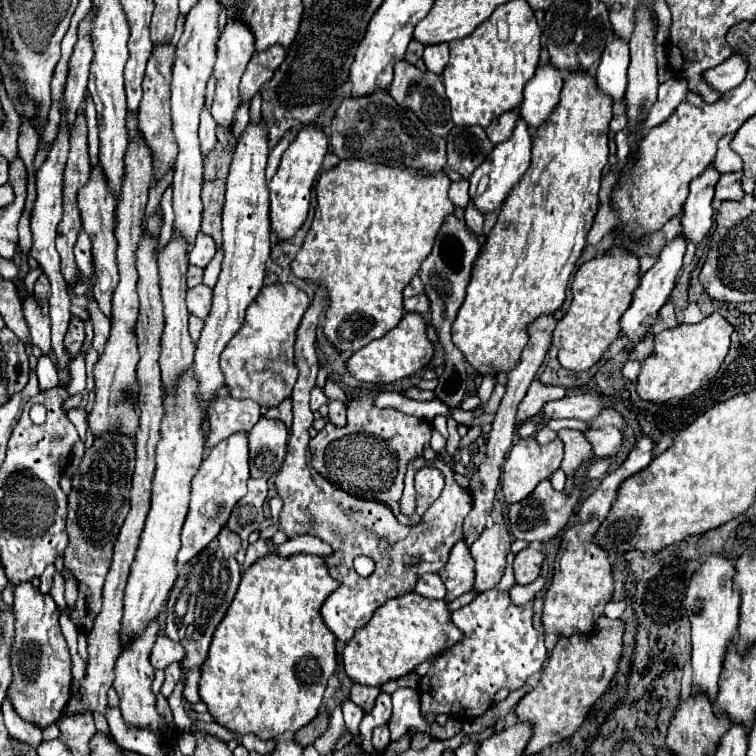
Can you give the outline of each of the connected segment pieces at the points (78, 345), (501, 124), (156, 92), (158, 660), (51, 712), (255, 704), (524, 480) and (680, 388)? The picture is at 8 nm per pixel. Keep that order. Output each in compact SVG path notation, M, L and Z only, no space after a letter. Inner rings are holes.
M74 320L64 338L64 348L70 356L76 356L82 350L82 342L84 342L84 324L82 320Z
M510 110L510 112L498 116L498 120L494 120L494 124L490 124L490 126L486 128L488 138L490 138L494 144L506 142L506 140L512 136L518 118L520 118L520 114L518 114L516 110Z
M168 40L162 44L156 44L152 50L152 56L146 66L146 78L144 78L144 98L138 108L138 120L140 120L140 132L144 140L150 144L154 160L162 160L162 172L158 172L158 178L166 174L166 170L174 164L178 154L178 144L174 140L172 132L172 116L170 116L170 84L172 84L172 64L176 56L176 46Z
M158 636L152 654L150 654L150 662L154 668L166 668L172 662L180 662L184 656L184 648L178 642L172 642L168 636Z
M30 582L14 584L12 608L18 616L18 626L14 652L10 656L14 678L8 688L8 696L14 702L14 710L24 720L46 728L62 716L68 700L72 698L72 660L58 624L60 610L50 594L42 594Z
M270 552L270 554L262 556L262 558L258 558L242 574L242 582L238 586L236 598L232 600L232 604L230 604L230 608L226 612L226 620L222 620L222 624L218 626L218 632L214 632L210 654L206 658L206 664L202 664L202 668L200 668L200 672L202 672L202 676L200 676L200 698L206 702L210 714L216 716L218 724L226 726L228 730L232 730L232 732L236 732L240 736L244 736L246 732L254 732L262 740L268 740L268 738L278 738L284 732L296 732L296 730L300 730L302 726L306 726L318 714L318 708L322 704L322 694L326 690L328 678L336 670L336 638L330 632L330 628L324 624L322 614L320 614L320 608L326 602L326 598L338 586L340 586L340 582L334 580L334 578L330 578L330 572L328 572L328 568L324 564L324 558L322 556L314 556L314 554L292 554L292 556L286 556L284 558L278 552Z
M526 438L526 440L518 440L518 444L512 446L508 460L504 464L502 470L502 492L508 504L514 504L522 498L526 498L540 480L550 478L550 474L560 466L564 456L564 444L562 440L554 440L550 444L538 444L534 438Z
M718 312L710 314L698 324L678 324L656 334L654 354L642 362L642 372L636 380L636 392L650 402L666 402L670 398L684 398L702 388L722 366L730 350L732 324Z

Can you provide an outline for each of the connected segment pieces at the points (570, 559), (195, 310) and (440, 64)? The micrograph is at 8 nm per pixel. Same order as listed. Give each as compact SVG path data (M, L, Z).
M592 516L588 522L578 522L564 532L556 568L554 568L552 586L544 596L546 632L560 632L560 634L590 632L590 628L594 628L594 624L602 616L604 606L612 600L612 594L614 594L612 562L608 552L594 542L598 528L600 528L600 522L596 516Z
M198 284L198 286L190 288L188 296L186 296L190 314L194 314L198 318L206 318L210 312L210 300L212 300L212 290L208 286Z
M428 44L424 48L424 62L426 62L426 68L430 72L436 72L436 74L442 74L444 66L448 64L448 44Z

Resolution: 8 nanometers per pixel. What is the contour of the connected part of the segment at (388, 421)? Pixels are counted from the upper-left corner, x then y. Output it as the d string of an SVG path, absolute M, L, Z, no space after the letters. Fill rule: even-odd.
M374 396L354 398L348 402L346 426L338 428L328 422L324 430L320 430L316 438L310 440L312 466L320 472L320 476L324 476L340 490L364 500L382 502L394 512L400 524L416 526L432 502L418 502L418 508L412 516L402 516L398 514L398 500L402 496L406 468L412 460L422 456L424 446L430 442L430 436L430 422L414 420L414 416L408 416L394 408L378 408L374 404ZM364 454L368 454L366 460Z

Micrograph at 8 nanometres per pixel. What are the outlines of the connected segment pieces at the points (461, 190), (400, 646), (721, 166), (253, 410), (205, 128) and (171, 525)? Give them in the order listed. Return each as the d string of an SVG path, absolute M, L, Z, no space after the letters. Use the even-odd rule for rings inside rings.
M460 180L460 182L454 182L450 186L450 192L448 192L450 200L460 206L460 208L466 208L470 204L470 196L468 196L468 180Z
M416 592L386 602L372 620L354 632L342 652L346 674L360 684L380 686L412 672L424 660L446 652L464 638L464 632L452 622L444 600L420 598Z
M724 136L724 138L718 142L718 156L716 156L716 160L714 160L714 168L716 168L716 172L720 172L720 174L742 170L742 158L740 158L740 154L736 154L736 152L730 148L730 142L732 142L732 136Z
M218 396L210 404L210 438L208 448L216 446L234 432L250 430L260 420L260 404L254 400L236 400L232 396Z
M208 108L202 110L202 116L200 116L200 148L202 148L202 156L206 158L212 148L216 146L216 124L214 124L214 118L212 114L208 112Z
M192 368L184 374L184 380L180 380L178 384L178 392L172 396L168 392L164 392L164 410L166 416L162 420L162 440L158 442L158 452L156 452L156 474L152 480L152 506L146 518L146 526L142 532L142 540L140 546L136 550L136 558L132 562L132 570L128 576L128 586L126 586L126 594L124 594L124 616L122 616L122 632L120 632L120 640L126 642L134 636L138 636L144 626L150 622L150 618L158 618L164 606L164 600L168 598L168 592L176 580L176 554L180 548L180 530L182 524L186 520L188 514L188 504L190 504L190 482L194 478L194 474L198 472L202 460L204 460L204 436L200 430L200 422L202 422L202 412L198 406L198 396L196 396L196 380L194 380L194 372Z

